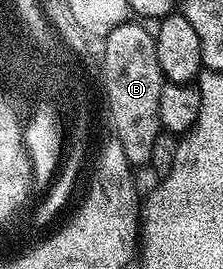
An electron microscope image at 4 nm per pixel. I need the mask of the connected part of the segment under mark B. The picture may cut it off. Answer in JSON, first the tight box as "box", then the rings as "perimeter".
{"box":[99,19,166,167],"perimeter":[[[130,19],[125,21],[119,27],[115,27],[115,31],[111,31],[103,39],[103,45],[105,45],[105,50],[102,48],[99,53],[99,81],[102,81],[105,84],[105,97],[109,100],[109,117],[113,120],[113,129],[115,132],[115,139],[123,147],[123,155],[127,155],[130,165],[134,167],[148,166],[149,160],[151,159],[151,147],[155,147],[155,139],[160,135],[163,130],[161,127],[161,120],[159,119],[159,91],[161,90],[162,85],[165,84],[166,80],[163,74],[161,74],[161,68],[159,67],[159,55],[155,55],[155,36],[152,32],[149,33],[144,29],[136,20]]]}

